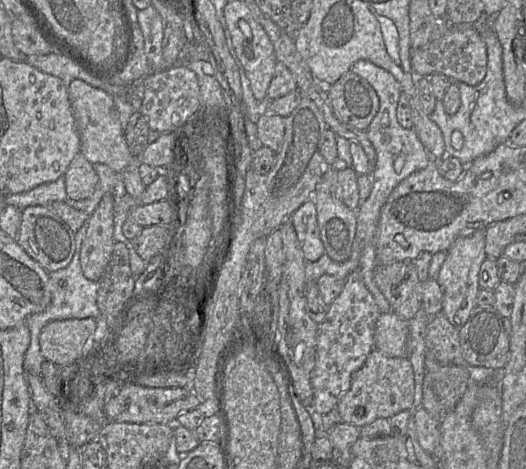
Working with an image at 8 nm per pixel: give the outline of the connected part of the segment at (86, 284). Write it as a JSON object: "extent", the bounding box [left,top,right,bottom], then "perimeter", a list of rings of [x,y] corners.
{"extent":[23,221,101,375],"perimeter":[[[88,221],[75,233],[75,251],[68,266],[54,272],[48,272],[51,289],[50,304],[44,311],[31,314],[25,319],[31,336],[23,361],[23,367],[27,374],[41,375],[41,365],[45,359],[40,351],[39,336],[41,330],[48,322],[63,319],[97,318],[101,314],[97,306],[98,281],[87,279],[80,266],[81,245],[87,229]]]}

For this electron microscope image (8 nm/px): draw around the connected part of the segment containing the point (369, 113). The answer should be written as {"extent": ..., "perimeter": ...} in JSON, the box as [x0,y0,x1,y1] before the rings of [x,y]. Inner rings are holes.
{"extent":[327,71,379,131],"perimeter":[[[348,71],[327,87],[335,116],[343,123],[366,131],[379,108],[379,98],[367,80]]]}

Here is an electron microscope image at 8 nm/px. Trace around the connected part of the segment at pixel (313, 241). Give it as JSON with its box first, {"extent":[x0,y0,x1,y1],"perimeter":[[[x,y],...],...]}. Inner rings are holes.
{"extent":[290,199,325,261],"perimeter":[[[308,199],[301,204],[291,215],[290,221],[297,234],[305,261],[318,260],[325,253],[325,247],[320,238],[314,200]]]}

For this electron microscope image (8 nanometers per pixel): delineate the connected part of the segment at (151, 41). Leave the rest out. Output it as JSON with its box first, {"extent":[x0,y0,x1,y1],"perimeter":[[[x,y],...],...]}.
{"extent":[137,7,167,71],"perimeter":[[[149,7],[138,10],[137,19],[144,37],[145,53],[150,64],[150,71],[167,69],[162,67],[162,39],[164,36],[163,20],[156,8]]]}

